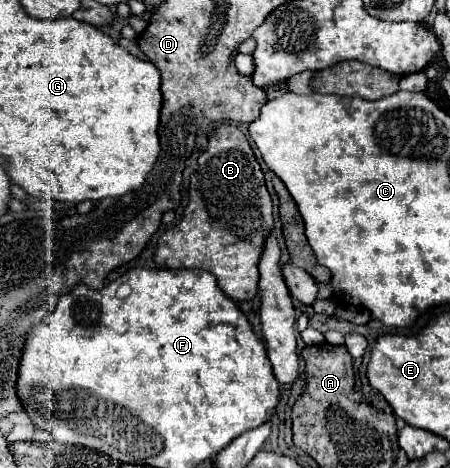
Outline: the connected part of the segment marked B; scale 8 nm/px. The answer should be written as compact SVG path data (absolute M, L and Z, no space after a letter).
M223 123L209 137L209 145L199 157L199 169L191 175L189 203L181 223L159 237L153 259L159 267L209 271L217 277L217 285L227 297L249 301L257 295L257 261L263 239L271 229L271 195L265 187L263 171L245 133Z

